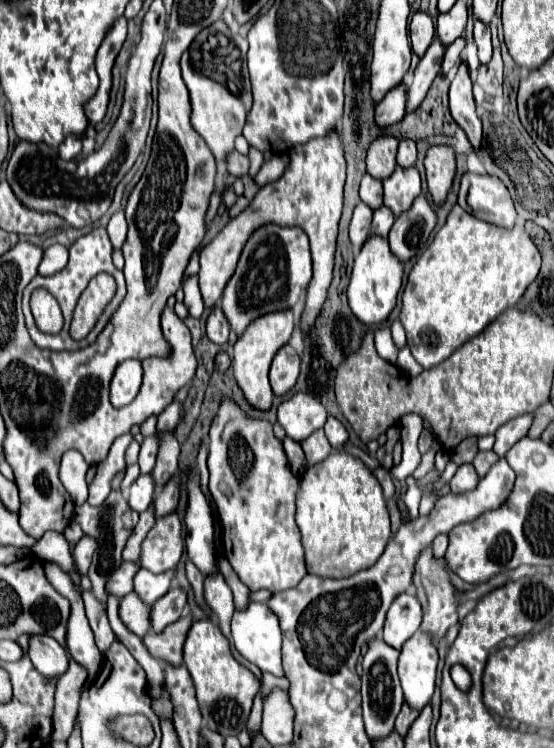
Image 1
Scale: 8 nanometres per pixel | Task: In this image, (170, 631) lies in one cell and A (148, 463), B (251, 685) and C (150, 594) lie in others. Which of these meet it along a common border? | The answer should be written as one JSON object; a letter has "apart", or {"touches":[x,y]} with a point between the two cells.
{"A":"apart","B":{"touches":[184,641]},"C":"apart"}

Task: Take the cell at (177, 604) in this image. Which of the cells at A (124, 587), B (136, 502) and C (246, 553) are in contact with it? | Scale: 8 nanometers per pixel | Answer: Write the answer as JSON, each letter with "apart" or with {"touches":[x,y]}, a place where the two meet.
{"A":"apart","B":"apart","C":"apart"}

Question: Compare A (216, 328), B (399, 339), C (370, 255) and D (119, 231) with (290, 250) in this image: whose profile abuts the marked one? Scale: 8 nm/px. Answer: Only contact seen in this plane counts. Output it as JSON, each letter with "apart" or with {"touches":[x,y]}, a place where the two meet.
{"A":{"touches":[224,316]},"B":"apart","C":"apart","D":"apart"}

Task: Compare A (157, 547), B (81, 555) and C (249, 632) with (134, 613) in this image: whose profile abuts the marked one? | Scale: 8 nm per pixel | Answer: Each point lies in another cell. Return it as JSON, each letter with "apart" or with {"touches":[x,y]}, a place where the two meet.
{"A":"apart","B":"apart","C":"apart"}

